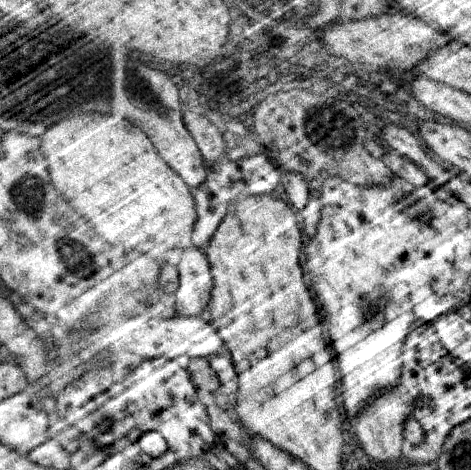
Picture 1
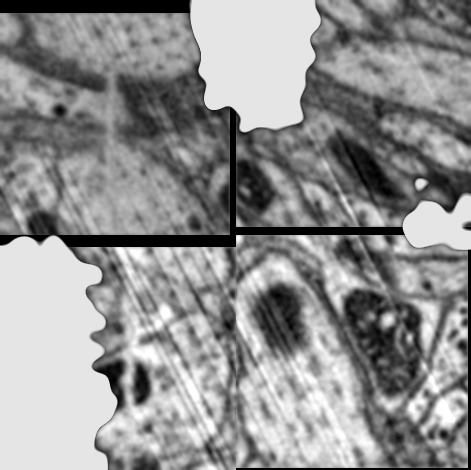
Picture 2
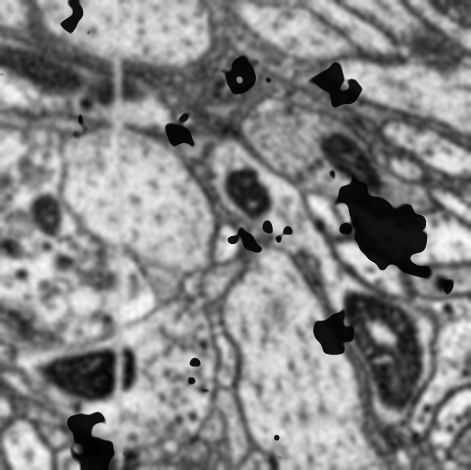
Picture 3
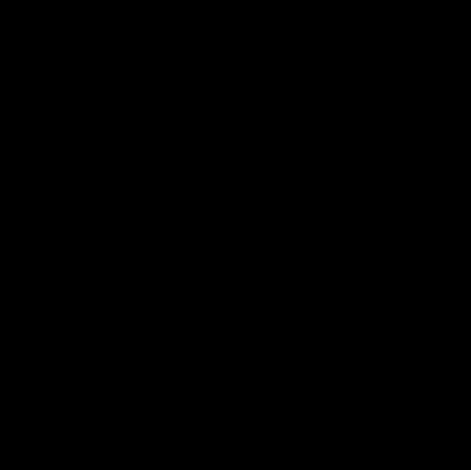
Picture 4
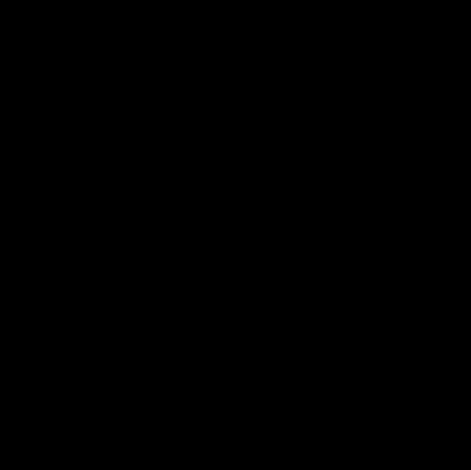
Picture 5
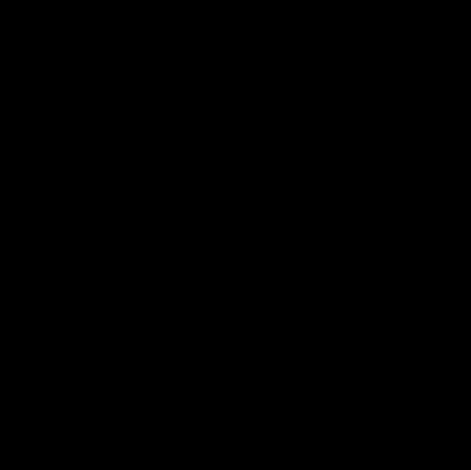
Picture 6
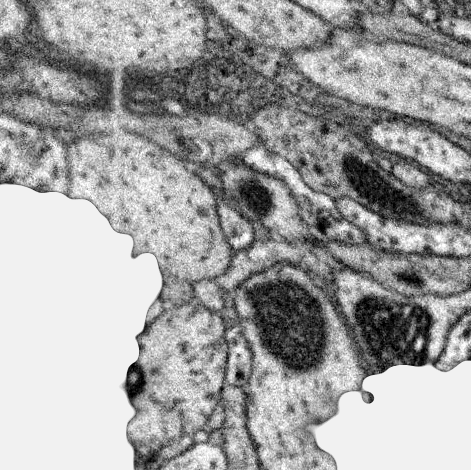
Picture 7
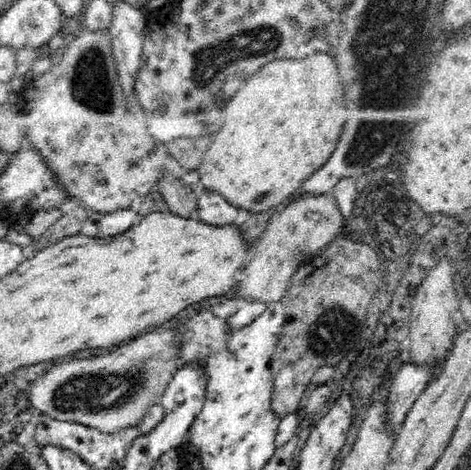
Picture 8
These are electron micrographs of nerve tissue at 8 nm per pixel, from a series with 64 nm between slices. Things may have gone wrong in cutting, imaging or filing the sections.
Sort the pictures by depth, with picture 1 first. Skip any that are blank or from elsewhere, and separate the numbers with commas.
1, 8, 3, 2, 7

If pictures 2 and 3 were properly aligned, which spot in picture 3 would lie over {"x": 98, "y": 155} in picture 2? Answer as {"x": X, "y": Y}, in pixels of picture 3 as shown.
{"x": 104, "y": 143}

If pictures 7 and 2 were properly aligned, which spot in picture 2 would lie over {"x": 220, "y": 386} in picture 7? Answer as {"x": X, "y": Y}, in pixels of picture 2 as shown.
{"x": 229, "y": 398}

